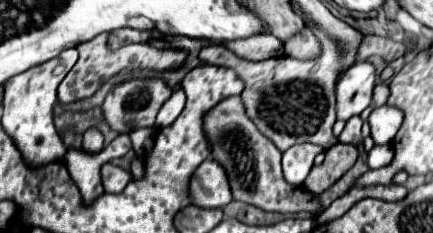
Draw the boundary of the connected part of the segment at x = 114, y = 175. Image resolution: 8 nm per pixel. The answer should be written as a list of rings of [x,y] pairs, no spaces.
[[[106,163],[102,167],[102,183],[104,185],[126,185],[130,181],[130,173],[128,171],[122,171],[122,169],[116,169],[114,165]]]

